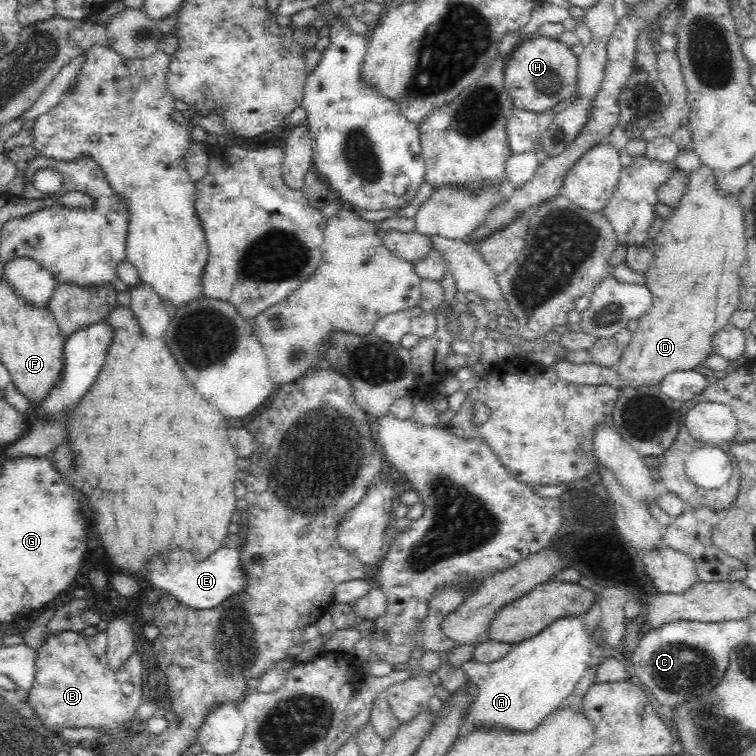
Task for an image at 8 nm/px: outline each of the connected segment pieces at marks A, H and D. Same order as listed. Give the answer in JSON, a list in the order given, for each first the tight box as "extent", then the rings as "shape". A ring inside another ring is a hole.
[{"extent":[460,616,594,732],"shape":[[[560,616],[557,620],[554,620],[548,624],[542,631],[538,632],[538,634],[534,634],[534,636],[530,636],[530,638],[526,638],[526,640],[522,642],[518,642],[518,644],[511,645],[510,652],[506,653],[506,656],[500,658],[500,660],[492,661],[489,663],[481,663],[476,662],[474,660],[469,659],[466,662],[463,662],[460,665],[460,668],[464,670],[466,676],[469,676],[469,680],[477,686],[478,694],[476,694],[469,711],[465,714],[463,718],[463,731],[468,729],[476,728],[476,726],[491,726],[492,728],[505,728],[505,730],[517,730],[518,732],[530,732],[530,730],[534,730],[538,724],[552,712],[552,710],[556,710],[556,708],[560,707],[561,705],[565,704],[567,696],[576,688],[576,684],[578,684],[578,680],[583,675],[585,670],[588,668],[591,662],[592,652],[594,651],[594,646],[591,643],[591,640],[594,639],[592,634],[588,631],[588,627],[586,627],[586,618],[583,616]]]},{"extent":[504,35,578,113],"shape":[[[542,35],[523,38],[505,62],[504,86],[516,108],[535,113],[552,110],[577,90],[578,63],[569,45]]]},{"extent":[615,164,747,387],"shape":[[[700,164],[696,170],[692,170],[688,174],[688,184],[686,184],[686,190],[684,190],[684,196],[680,198],[680,202],[672,208],[672,212],[668,217],[664,218],[664,223],[654,238],[653,253],[654,258],[652,264],[648,267],[648,270],[644,272],[645,278],[644,285],[648,287],[650,293],[652,293],[652,306],[640,316],[640,321],[636,328],[637,331],[633,332],[631,336],[631,342],[629,347],[624,350],[622,357],[620,357],[619,364],[615,367],[618,371],[620,379],[624,382],[623,386],[628,387],[656,387],[660,385],[660,382],[672,371],[684,371],[684,370],[698,370],[701,363],[705,358],[713,353],[711,346],[711,339],[714,334],[722,331],[722,328],[729,323],[732,314],[739,309],[739,272],[742,264],[746,260],[747,254],[747,242],[745,239],[745,220],[744,211],[742,205],[738,202],[737,194],[723,194],[717,187],[716,182],[717,174],[710,167],[705,164]]]}]

